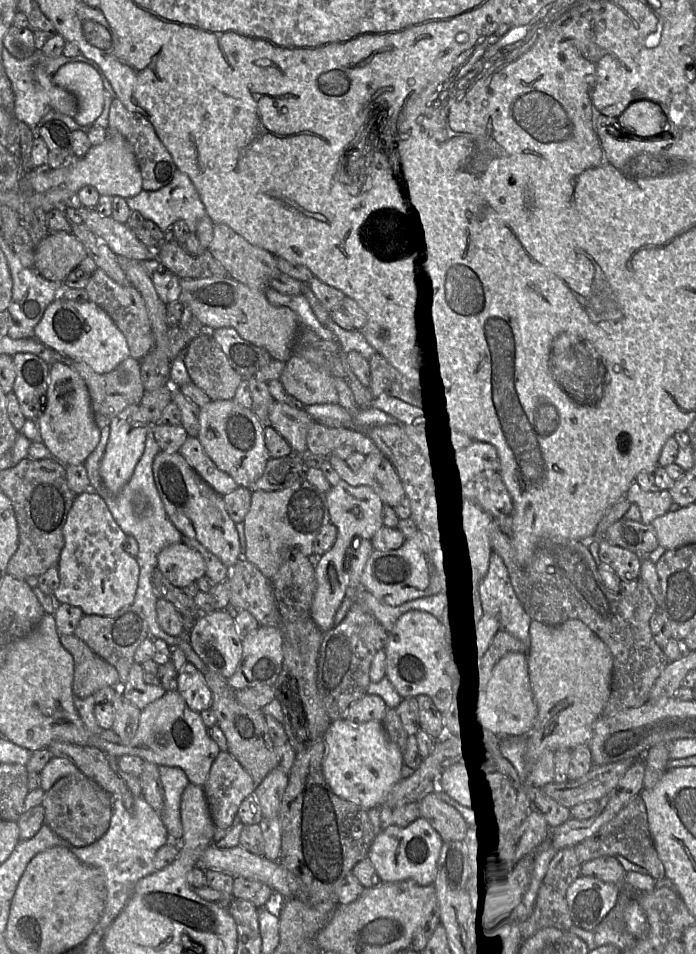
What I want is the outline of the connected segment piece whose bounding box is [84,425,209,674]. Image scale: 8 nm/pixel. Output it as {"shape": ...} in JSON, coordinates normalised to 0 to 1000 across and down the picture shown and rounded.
{"shape":[[[221,445],[217,447],[211,455],[207,475],[197,485],[187,504],[171,518],[161,518],[149,508],[144,498],[144,488],[158,455],[157,447],[145,450],[142,464],[136,472],[124,481],[121,487],[129,503],[131,513],[149,524],[155,534],[161,538],[162,543],[177,558],[182,562],[193,563],[198,569],[200,577],[195,587],[200,592],[201,600],[193,635],[205,643],[214,657],[216,669],[233,670],[244,678],[257,678],[263,682],[269,694],[274,695],[287,704],[295,706],[300,701],[279,683],[269,669],[241,666],[228,655],[226,648],[224,633],[228,627],[221,619],[218,602],[226,595],[227,582],[231,580],[231,578],[246,570],[261,568],[263,561],[243,544],[223,508],[218,487],[221,480],[231,473],[231,471],[221,459],[220,450]]]}

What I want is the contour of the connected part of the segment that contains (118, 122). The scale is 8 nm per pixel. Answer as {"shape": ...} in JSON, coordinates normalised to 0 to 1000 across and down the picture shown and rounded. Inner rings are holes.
{"shape":[[[168,102],[162,103],[158,110],[155,127],[155,139],[157,137],[171,138],[190,153],[203,180],[205,199],[224,200],[241,194],[254,179],[254,174],[227,144],[218,129],[205,121],[185,116]]]}

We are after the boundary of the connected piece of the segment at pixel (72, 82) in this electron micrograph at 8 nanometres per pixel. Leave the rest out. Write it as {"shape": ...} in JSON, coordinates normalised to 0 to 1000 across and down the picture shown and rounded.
{"shape":[[[96,66],[82,73],[75,83],[78,88],[109,101],[112,116],[105,125],[128,136],[151,109],[151,92],[141,74],[124,66]]]}

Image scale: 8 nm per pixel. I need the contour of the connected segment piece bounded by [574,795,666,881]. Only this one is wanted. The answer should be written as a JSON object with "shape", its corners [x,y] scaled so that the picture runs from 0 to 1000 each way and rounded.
{"shape":[[[918,833],[911,835],[855,875],[825,887],[825,892],[835,906],[862,898],[892,897],[904,904],[927,911],[930,916],[943,923],[957,918],[954,908],[945,898],[932,871],[928,845]]]}

